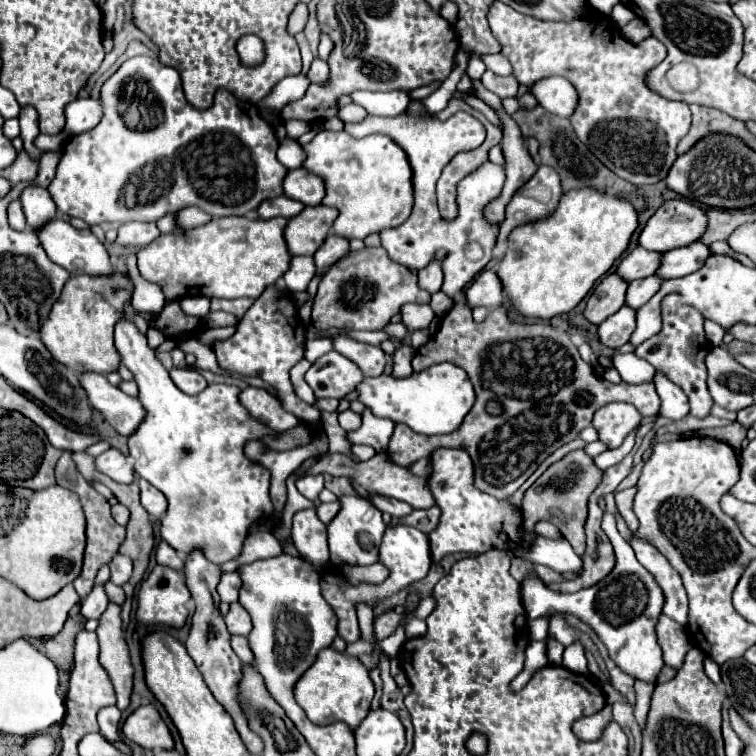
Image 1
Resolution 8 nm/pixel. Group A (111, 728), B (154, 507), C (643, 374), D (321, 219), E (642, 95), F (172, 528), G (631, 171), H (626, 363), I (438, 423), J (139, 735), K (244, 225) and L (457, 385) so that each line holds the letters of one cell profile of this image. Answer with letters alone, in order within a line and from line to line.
A
B
C H
D
E G
F
I L
J
K

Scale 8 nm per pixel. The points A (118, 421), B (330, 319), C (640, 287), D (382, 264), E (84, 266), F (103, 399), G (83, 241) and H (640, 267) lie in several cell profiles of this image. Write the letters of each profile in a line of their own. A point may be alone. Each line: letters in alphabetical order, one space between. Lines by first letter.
A F
B D
C
E G
H

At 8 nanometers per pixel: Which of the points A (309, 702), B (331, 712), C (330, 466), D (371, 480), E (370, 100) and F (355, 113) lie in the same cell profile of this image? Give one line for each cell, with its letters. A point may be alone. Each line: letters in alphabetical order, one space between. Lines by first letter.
A B
C D
E
F

